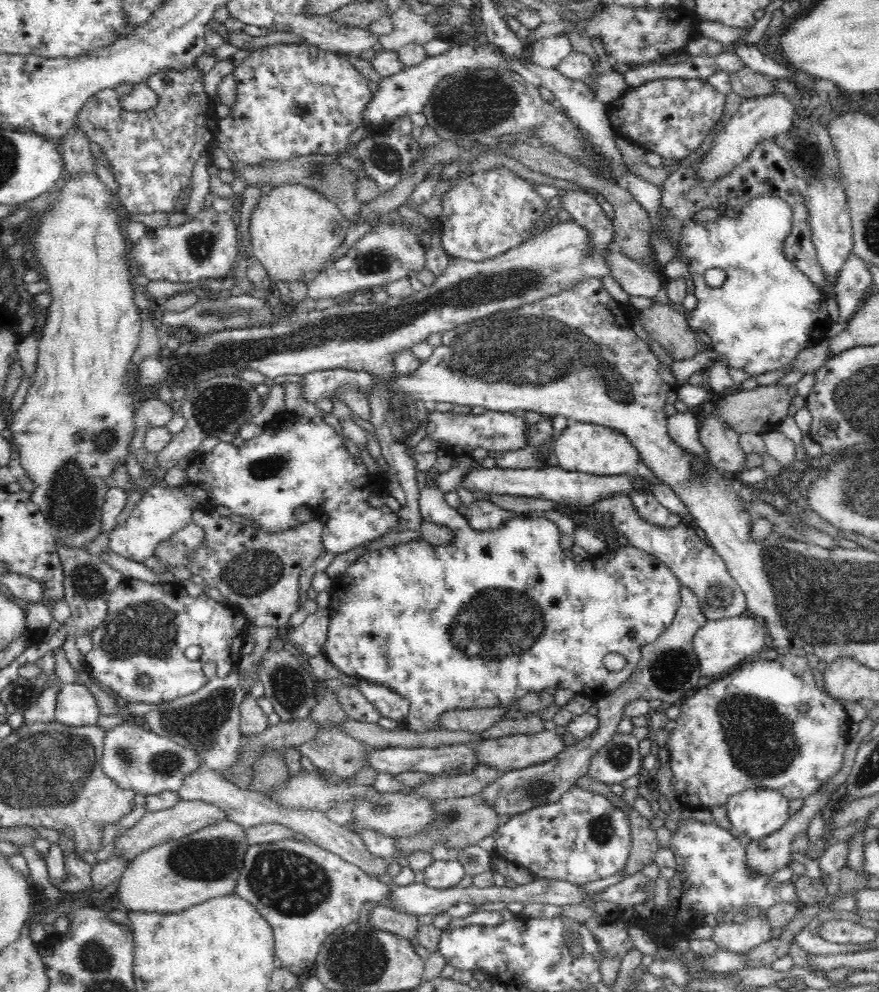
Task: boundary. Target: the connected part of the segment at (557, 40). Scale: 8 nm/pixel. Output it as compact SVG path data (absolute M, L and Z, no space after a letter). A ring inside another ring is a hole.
M552 36L533 42L530 60L538 66L556 69L570 52L573 52L571 39L567 36Z

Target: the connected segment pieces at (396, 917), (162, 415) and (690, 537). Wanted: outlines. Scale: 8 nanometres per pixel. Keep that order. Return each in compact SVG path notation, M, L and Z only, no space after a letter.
M377 905L376 908L372 910L367 924L370 925L370 927L374 927L374 929L386 931L415 941L420 926L418 918L419 917L414 914L398 913L389 907Z
M156 397L147 401L138 402L136 409L136 426L134 433L140 429L152 427L166 427L174 418L174 408L170 406L168 398Z
M624 493L607 496L595 502L592 508L600 514L611 514L612 528L615 528L618 533L622 533L630 545L654 555L659 561L670 567L672 573L678 577L681 586L690 587L698 595L702 613L706 615L707 619L718 620L744 614L747 602L740 585L728 572L722 557L714 548L700 540L698 531L694 530L692 525L680 522L674 528L655 527L638 515L638 511L632 504L631 496Z

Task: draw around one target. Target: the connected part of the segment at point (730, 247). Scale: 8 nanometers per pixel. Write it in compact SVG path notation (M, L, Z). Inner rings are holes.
M758 196L744 206L738 218L719 216L704 223L688 219L682 224L678 244L689 265L694 281L694 296L697 298L694 310L686 310L686 320L693 331L704 330L710 336L710 349L720 353L729 367L742 369L752 377L790 365L801 350L827 340L825 333L831 326L826 308L827 296L785 259L783 244L790 234L792 218L793 210L782 197ZM708 268L722 268L726 272L723 285L710 287L706 283L704 272Z

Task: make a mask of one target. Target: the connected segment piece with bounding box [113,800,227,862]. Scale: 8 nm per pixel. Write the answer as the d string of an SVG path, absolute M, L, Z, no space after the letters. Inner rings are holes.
M181 800L172 808L146 812L132 828L128 828L127 832L117 840L113 854L120 855L120 857L132 862L138 854L153 846L190 836L190 834L194 834L194 832L198 832L198 830L202 830L210 824L216 824L220 820L227 820L226 812L215 804L202 802L201 800Z

